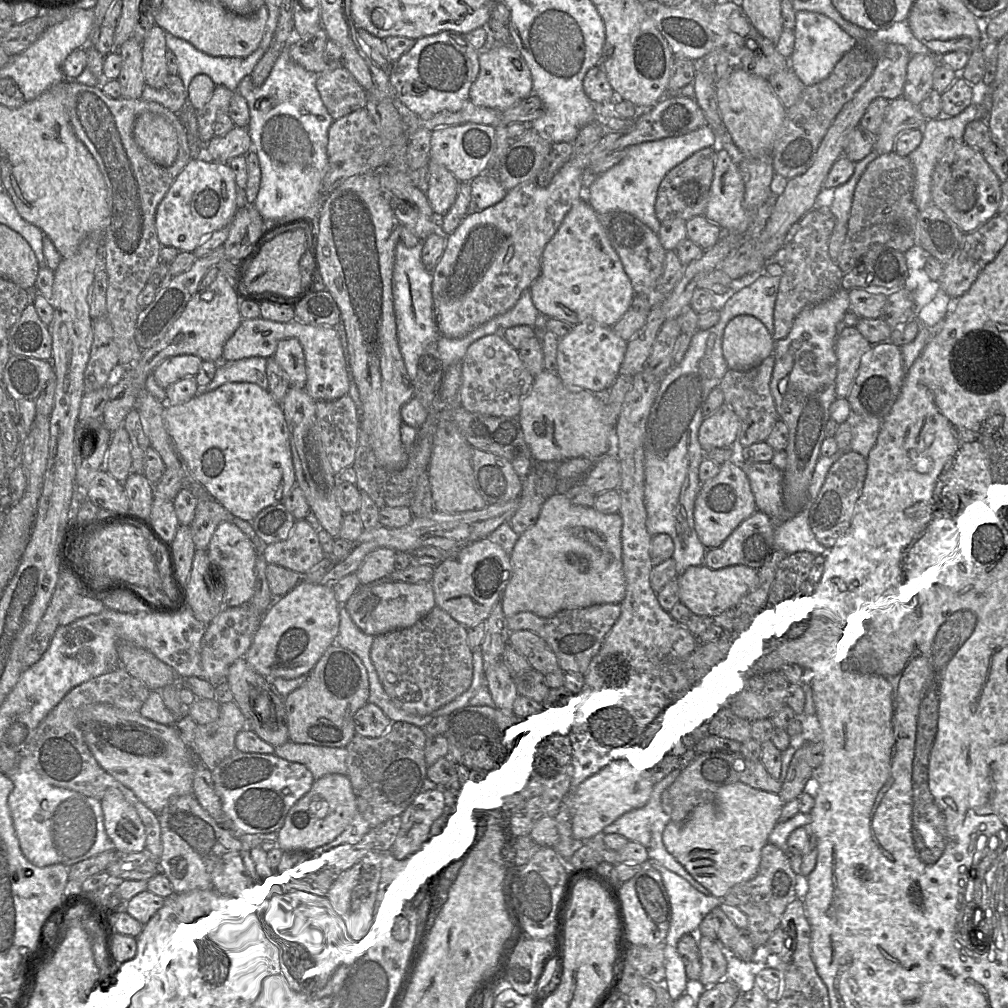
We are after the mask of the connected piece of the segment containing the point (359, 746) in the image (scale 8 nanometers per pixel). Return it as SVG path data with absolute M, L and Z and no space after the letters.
M392 722L391 727L383 736L367 738L355 734L346 746L349 780L356 796L359 813L368 822L370 829L380 827L393 818L400 818L423 792L428 769L424 753L426 738L425 730L404 722Z

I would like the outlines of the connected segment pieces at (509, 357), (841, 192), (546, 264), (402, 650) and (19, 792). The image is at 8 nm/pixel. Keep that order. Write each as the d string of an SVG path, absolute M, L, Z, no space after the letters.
M502 333L481 337L467 349L462 360L460 403L467 411L487 416L516 417L528 395L535 376L522 362L515 349Z
M873 149L864 159L855 163L855 170L850 179L834 190L834 197L830 210L835 216L836 223L848 224L853 202L854 191L868 165L879 156Z
M584 192L583 198L573 204L558 230L545 246L541 258L541 271L531 285L530 293L539 313L549 318L565 320L572 325L597 322L613 327L628 311L635 293L621 260L605 233L600 216L589 204L585 195Z
M439 607L405 629L374 636L370 657L392 702L403 711L425 716L444 707L470 688L474 677L468 629Z
M22 744L12 749L21 759L18 767L7 774L14 784L8 805L20 848L29 862L37 867L61 864L69 869L100 853L115 851L105 830L99 800L49 784L23 755Z

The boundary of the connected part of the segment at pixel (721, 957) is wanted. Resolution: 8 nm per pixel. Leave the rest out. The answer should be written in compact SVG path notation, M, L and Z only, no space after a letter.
M698 936L698 948L701 962L701 974L698 982L703 987L709 987L719 982L726 973L727 959L724 947L718 940Z

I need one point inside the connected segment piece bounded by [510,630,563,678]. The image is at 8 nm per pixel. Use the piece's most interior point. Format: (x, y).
(539, 654)

